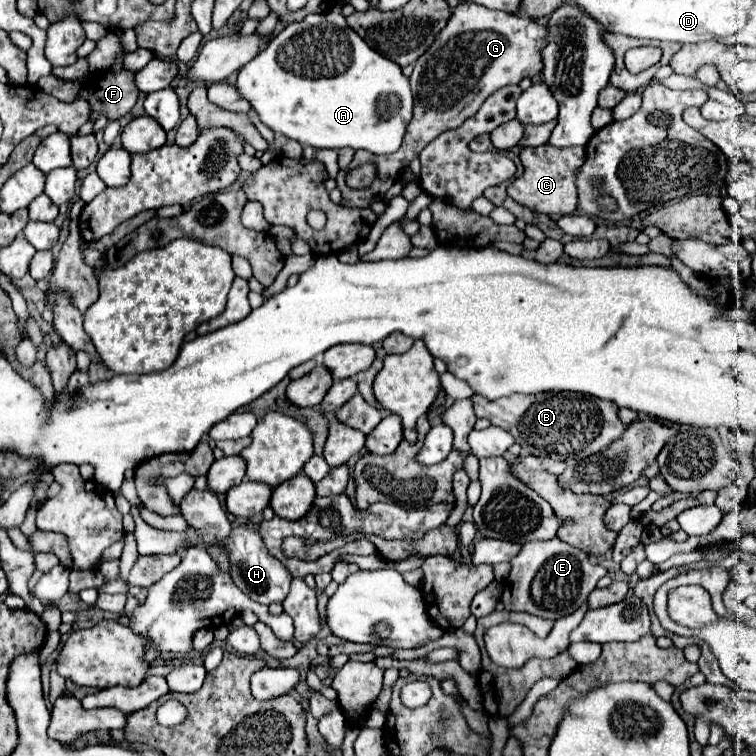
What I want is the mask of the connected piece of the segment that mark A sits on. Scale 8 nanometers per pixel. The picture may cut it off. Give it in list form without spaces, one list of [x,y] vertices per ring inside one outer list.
[[[335,3],[327,13],[307,15],[303,21],[291,23],[275,35],[253,61],[239,69],[235,87],[257,111],[261,123],[275,133],[283,133],[287,139],[315,149],[351,147],[365,149],[375,155],[395,153],[413,111],[409,79],[401,73],[401,67],[367,47],[367,43],[347,25],[339,3]]]

